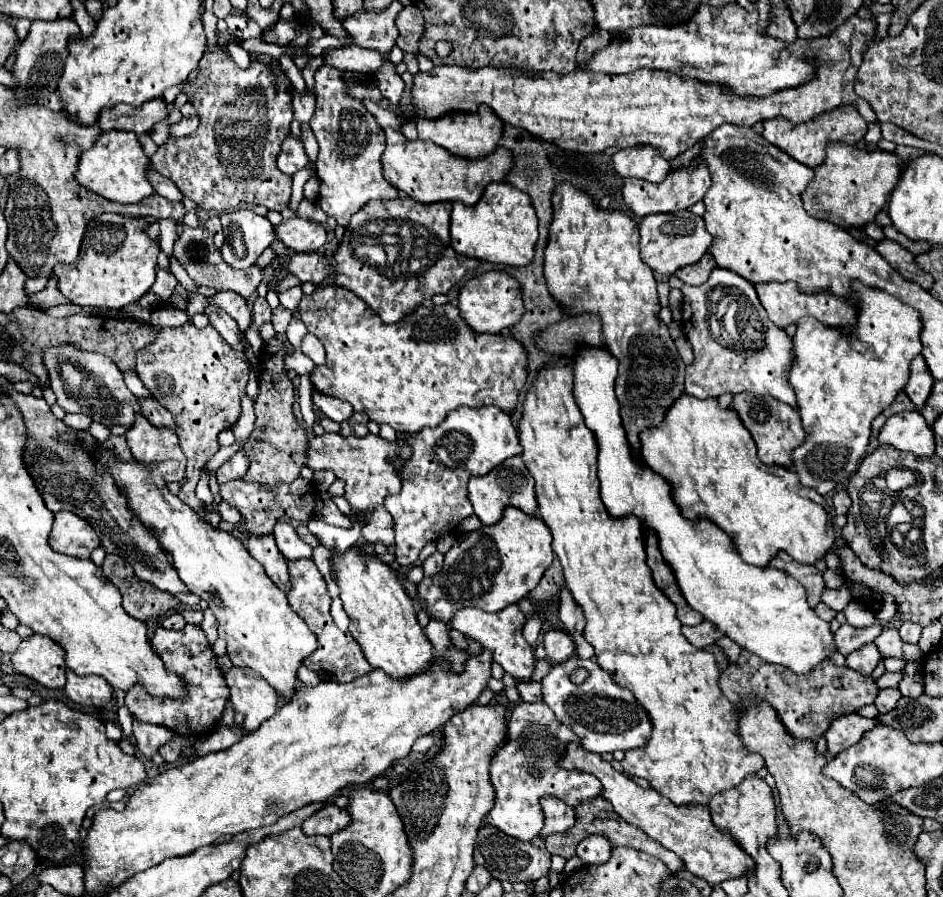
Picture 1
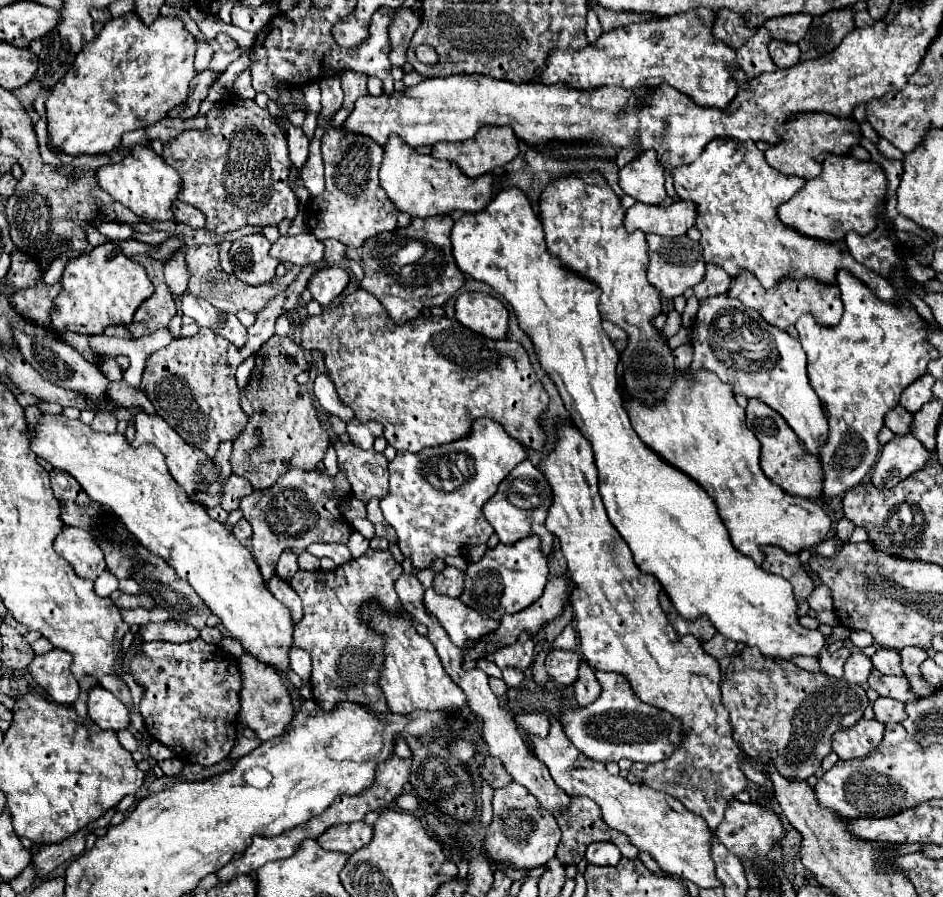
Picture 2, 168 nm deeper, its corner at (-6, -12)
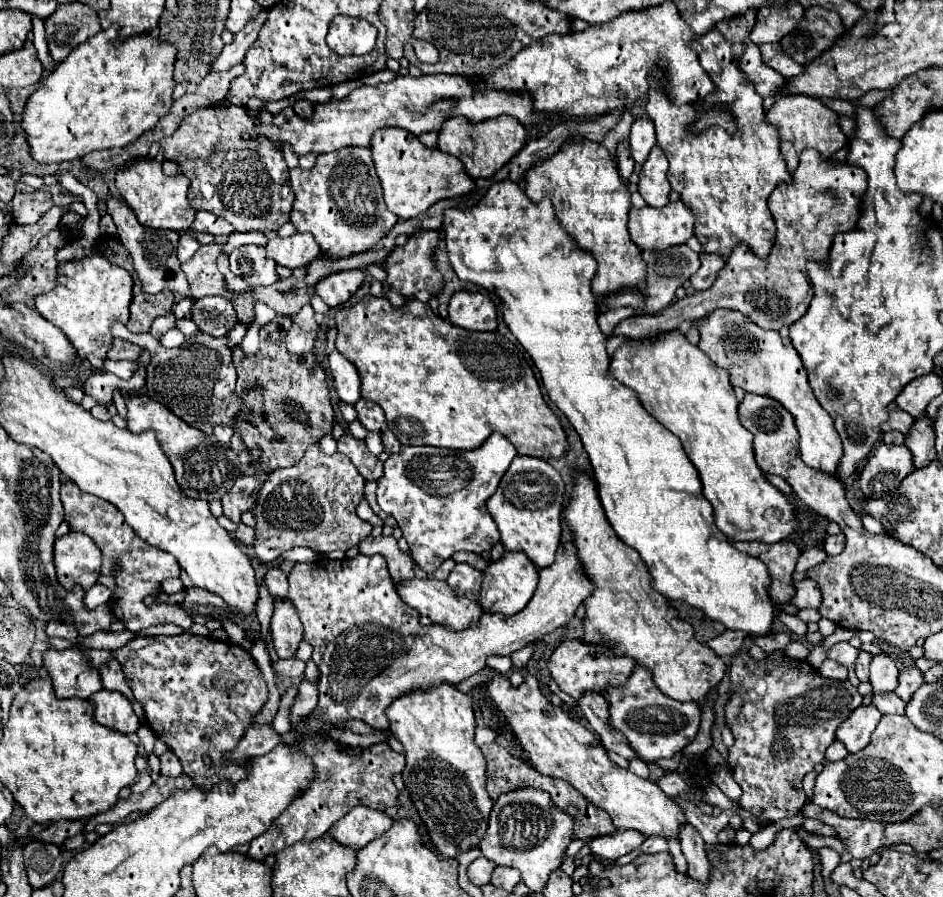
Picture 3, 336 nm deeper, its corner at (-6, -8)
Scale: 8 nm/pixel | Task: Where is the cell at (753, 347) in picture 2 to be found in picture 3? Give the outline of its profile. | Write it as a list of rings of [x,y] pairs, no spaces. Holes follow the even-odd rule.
[[[719,310],[717,314],[721,314],[717,320],[711,320],[709,316],[695,320],[695,326],[699,328],[701,334],[699,348],[719,368],[725,368],[731,374],[733,386],[741,386],[743,390],[759,396],[769,396],[777,400],[785,410],[789,410],[801,434],[799,440],[801,460],[807,462],[807,466],[811,468],[835,474],[837,462],[841,458],[839,434],[833,428],[833,418],[821,408],[815,394],[811,392],[807,370],[791,340],[783,338],[775,330],[763,330],[751,320],[735,320],[733,316],[729,316],[727,320],[725,310]],[[747,336],[761,336],[763,340],[747,340]]]

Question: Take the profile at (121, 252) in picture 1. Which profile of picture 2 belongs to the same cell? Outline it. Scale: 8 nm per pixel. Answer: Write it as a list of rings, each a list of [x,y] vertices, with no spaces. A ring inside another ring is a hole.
[[[105,242],[81,258],[69,260],[61,278],[63,290],[53,300],[55,310],[51,312],[51,330],[55,332],[77,332],[85,336],[103,334],[107,326],[131,324],[135,310],[143,300],[153,294],[153,284],[149,282],[145,268],[131,258],[123,256],[113,242]]]

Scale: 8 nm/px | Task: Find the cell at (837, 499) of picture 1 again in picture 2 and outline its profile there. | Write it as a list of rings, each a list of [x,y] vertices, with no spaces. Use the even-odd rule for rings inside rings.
[[[843,518],[839,524],[837,524],[837,536],[839,536],[839,542],[841,544],[847,544],[849,542],[849,536],[851,536],[851,532],[853,532],[853,524],[851,522],[847,522],[847,518]]]

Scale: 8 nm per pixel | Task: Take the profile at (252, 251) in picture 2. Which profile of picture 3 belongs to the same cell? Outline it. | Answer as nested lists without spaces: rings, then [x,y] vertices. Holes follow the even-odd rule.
[[[239,246],[231,252],[231,270],[251,286],[269,286],[279,280],[275,262],[265,256],[265,246]]]

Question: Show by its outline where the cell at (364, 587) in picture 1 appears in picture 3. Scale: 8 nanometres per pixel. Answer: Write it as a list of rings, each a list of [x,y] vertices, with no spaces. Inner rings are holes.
[[[443,682],[431,690],[429,688],[413,690],[413,692],[399,696],[387,708],[387,718],[391,722],[389,730],[405,746],[407,764],[403,770],[403,782],[415,802],[415,808],[419,810],[427,826],[431,842],[439,850],[439,856],[455,858],[457,854],[479,846],[487,830],[487,820],[489,820],[493,800],[489,798],[485,790],[485,758],[473,742],[475,716],[473,716],[471,696],[459,692],[453,684]]]

